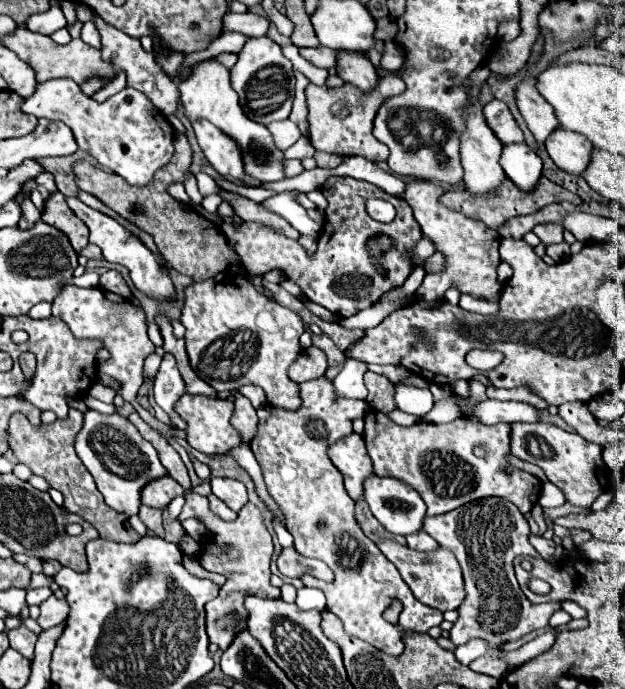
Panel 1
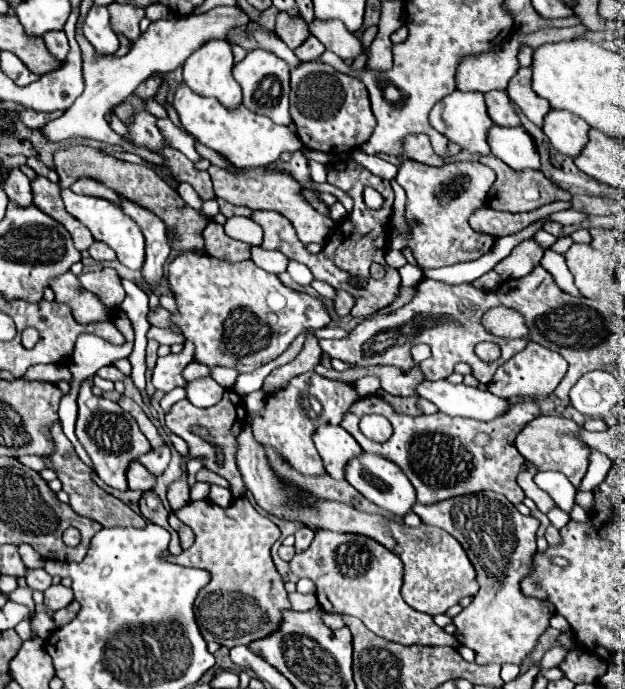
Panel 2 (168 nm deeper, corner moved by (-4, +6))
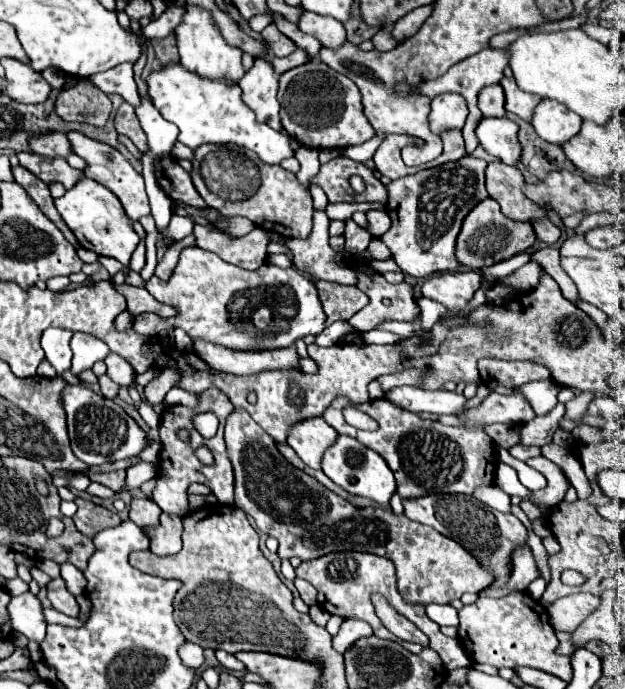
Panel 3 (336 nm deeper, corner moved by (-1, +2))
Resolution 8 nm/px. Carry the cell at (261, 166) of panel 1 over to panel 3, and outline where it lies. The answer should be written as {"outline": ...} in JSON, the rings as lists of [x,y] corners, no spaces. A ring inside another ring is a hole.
{"outline":[[[184,6],[184,16],[180,24],[174,30],[176,34],[176,46],[180,50],[180,64],[202,78],[226,78],[228,82],[236,82],[244,76],[244,66],[242,66],[242,50],[230,46],[222,34],[220,28],[214,24],[212,12],[202,8],[202,6]]]}

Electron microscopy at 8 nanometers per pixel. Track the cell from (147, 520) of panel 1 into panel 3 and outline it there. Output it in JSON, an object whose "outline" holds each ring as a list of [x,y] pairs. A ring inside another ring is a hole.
{"outline":[[[134,498],[130,502],[130,520],[140,528],[156,526],[162,510],[150,498]]]}

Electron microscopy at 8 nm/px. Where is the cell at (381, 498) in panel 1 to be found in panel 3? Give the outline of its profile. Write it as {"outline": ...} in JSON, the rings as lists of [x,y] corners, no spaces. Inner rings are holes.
{"outline":[[[338,434],[336,442],[324,452],[322,470],[334,484],[342,486],[350,494],[366,496],[366,498],[374,500],[380,506],[386,506],[390,496],[396,492],[394,474],[388,468],[388,464],[384,462],[384,458],[380,454],[376,454],[374,450],[366,448],[364,444],[360,444],[356,438],[346,436],[346,434]]]}

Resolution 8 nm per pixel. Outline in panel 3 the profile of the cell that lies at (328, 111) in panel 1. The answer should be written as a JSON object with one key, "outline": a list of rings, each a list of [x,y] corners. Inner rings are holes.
{"outline":[[[310,60],[278,78],[278,102],[284,130],[308,148],[348,148],[368,142],[376,132],[364,118],[362,102],[346,88],[346,76],[320,60]],[[344,84],[344,88],[342,88]],[[344,90],[344,92],[342,92]],[[344,98],[344,100],[342,100]]]}

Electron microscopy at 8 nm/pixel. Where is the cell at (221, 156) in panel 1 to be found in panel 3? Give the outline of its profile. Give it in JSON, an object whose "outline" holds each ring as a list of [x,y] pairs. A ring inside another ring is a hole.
{"outline":[[[170,62],[164,68],[154,70],[146,78],[146,86],[148,86],[148,96],[150,96],[152,104],[158,108],[158,112],[168,122],[172,122],[172,124],[178,126],[178,130],[180,130],[178,142],[186,144],[192,150],[196,150],[202,144],[236,144],[236,146],[254,150],[268,164],[280,164],[284,158],[294,156],[294,150],[290,148],[288,136],[272,130],[270,126],[258,124],[258,120],[252,114],[252,110],[246,108],[244,102],[240,100],[240,88],[238,88],[238,84],[228,84],[222,78],[220,80],[206,80],[206,78],[200,78],[198,74],[192,74],[190,70],[184,70],[184,66],[180,66],[178,62]]]}

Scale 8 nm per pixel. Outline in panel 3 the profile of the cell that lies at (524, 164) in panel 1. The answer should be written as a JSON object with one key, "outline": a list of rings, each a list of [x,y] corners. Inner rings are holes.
{"outline":[[[482,118],[476,126],[476,138],[482,148],[494,158],[516,164],[520,158],[520,142],[518,142],[518,126],[508,118]]]}

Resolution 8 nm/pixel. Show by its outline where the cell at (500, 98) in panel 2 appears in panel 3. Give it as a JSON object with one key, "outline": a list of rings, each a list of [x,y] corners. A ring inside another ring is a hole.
{"outline":[[[500,84],[486,86],[478,94],[478,108],[482,110],[484,116],[496,116],[496,118],[506,116],[506,110],[504,110],[504,90],[502,90],[502,86]]]}

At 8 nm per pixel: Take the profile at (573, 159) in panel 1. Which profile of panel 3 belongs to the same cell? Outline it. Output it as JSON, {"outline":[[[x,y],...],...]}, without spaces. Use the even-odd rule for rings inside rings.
{"outline":[[[540,100],[530,124],[542,140],[562,146],[580,132],[582,120],[556,100]]]}

